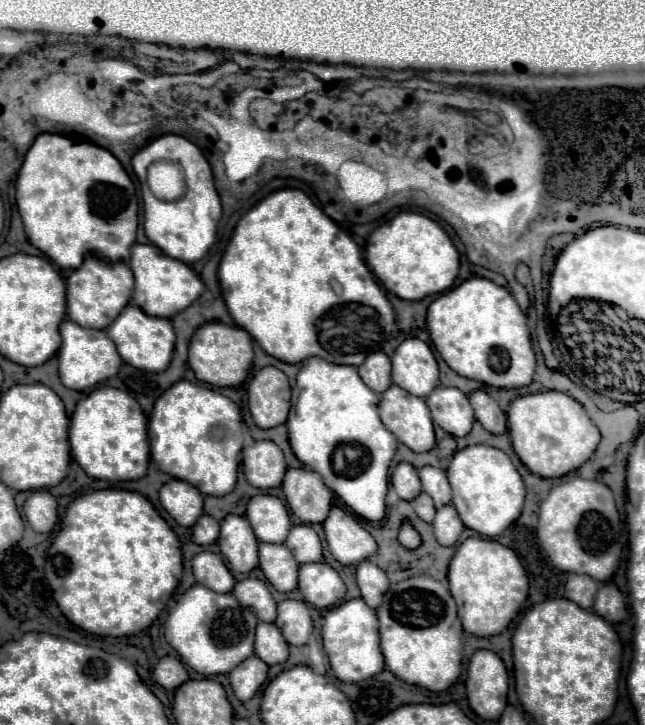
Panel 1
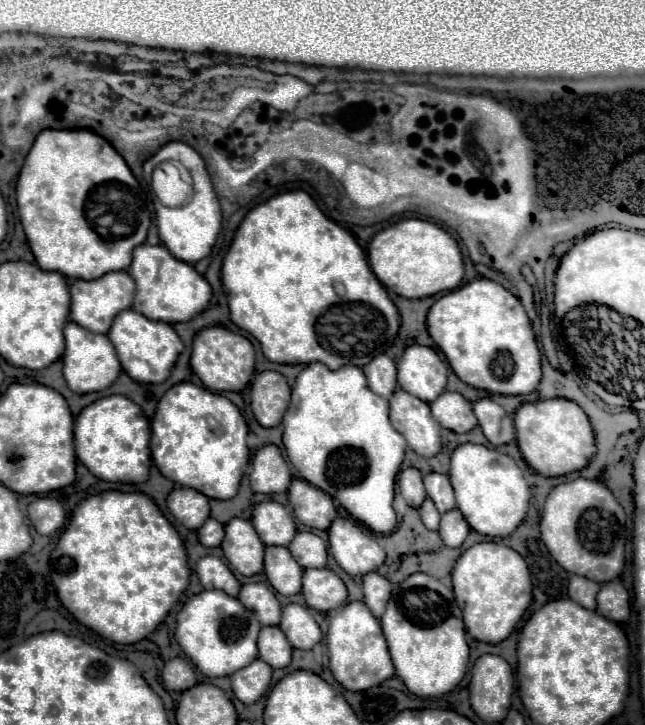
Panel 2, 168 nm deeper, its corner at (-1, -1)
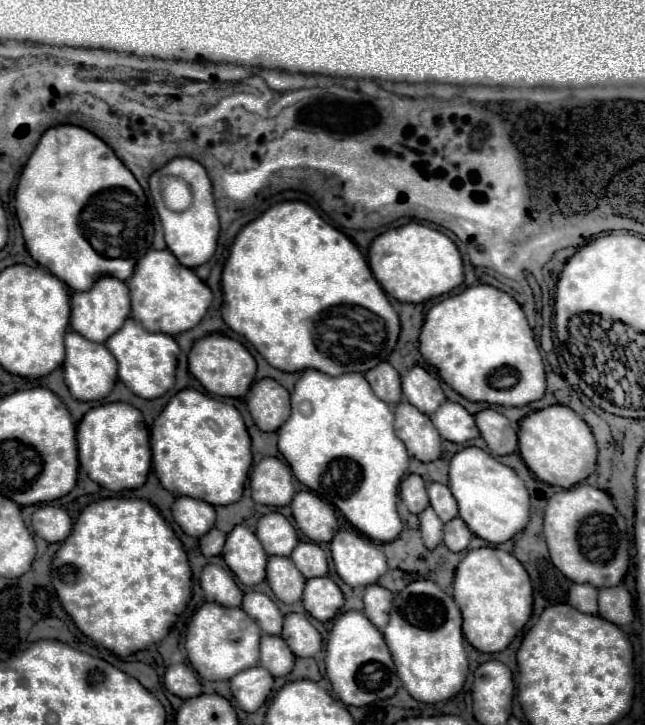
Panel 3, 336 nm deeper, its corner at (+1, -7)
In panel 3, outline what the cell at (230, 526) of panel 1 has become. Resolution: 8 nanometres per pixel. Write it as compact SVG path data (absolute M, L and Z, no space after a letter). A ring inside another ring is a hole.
M243 524L235 526L227 534L223 560L235 572L235 576L247 586L255 586L265 580L267 554L261 542L257 542L255 532Z

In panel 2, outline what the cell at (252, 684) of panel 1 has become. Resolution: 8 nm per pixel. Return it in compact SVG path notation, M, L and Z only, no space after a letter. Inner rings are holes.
M255 660L253 664L237 670L231 676L231 684L233 684L233 692L235 696L243 702L243 704L253 704L257 702L267 686L271 684L271 666L265 664L263 660Z

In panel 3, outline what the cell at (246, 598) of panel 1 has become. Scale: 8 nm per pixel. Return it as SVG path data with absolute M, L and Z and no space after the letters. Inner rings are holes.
M247 592L243 596L241 608L257 622L263 634L281 634L283 614L279 612L277 604L263 592Z

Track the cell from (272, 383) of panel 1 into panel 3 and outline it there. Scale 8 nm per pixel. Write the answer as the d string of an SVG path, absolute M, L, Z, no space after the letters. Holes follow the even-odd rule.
M263 378L251 386L245 396L247 408L263 432L275 432L289 418L289 392L271 378Z

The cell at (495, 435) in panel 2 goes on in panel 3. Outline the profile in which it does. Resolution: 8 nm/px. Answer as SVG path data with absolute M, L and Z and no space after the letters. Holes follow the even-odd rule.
M487 408L487 410L481 410L479 414L475 414L475 422L477 422L477 428L479 428L483 440L487 442L489 450L495 456L513 454L517 450L515 432L511 430L509 420L503 414Z

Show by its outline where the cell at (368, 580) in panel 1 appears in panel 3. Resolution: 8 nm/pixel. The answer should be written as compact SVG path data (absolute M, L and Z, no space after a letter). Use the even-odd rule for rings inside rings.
M371 584L365 588L365 596L363 596L363 604L365 604L365 614L367 618L381 630L385 626L385 622L389 620L389 608L391 608L391 600L393 594L379 586L379 584Z

